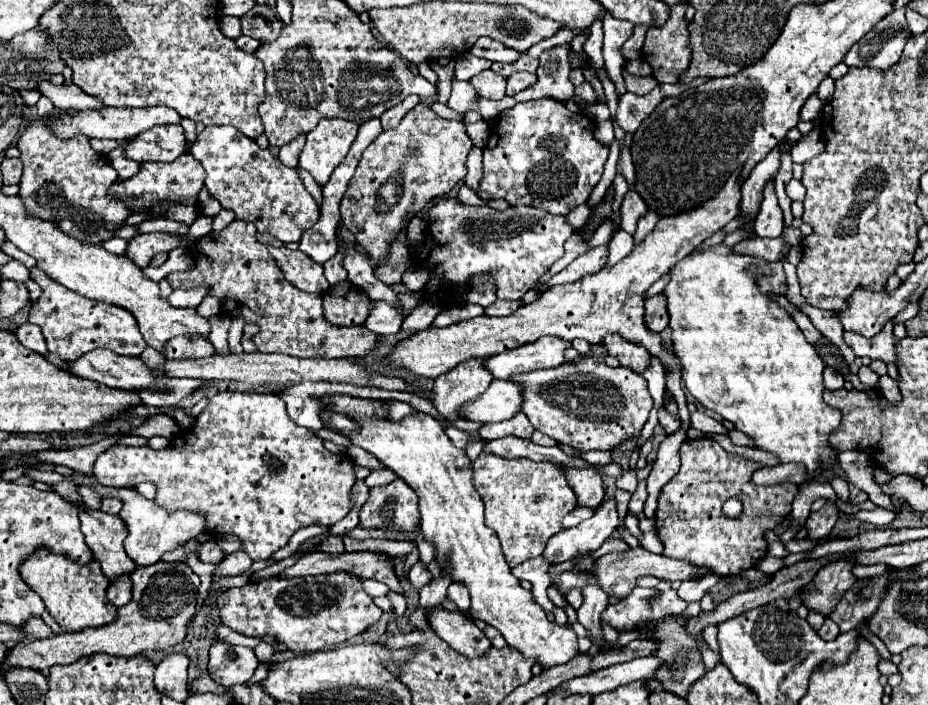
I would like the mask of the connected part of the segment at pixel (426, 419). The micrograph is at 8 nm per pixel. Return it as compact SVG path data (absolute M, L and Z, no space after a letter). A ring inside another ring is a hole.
M350 394L324 396L322 402L324 408L344 414L360 426L358 432L338 430L340 434L376 456L382 466L396 472L418 494L422 536L436 546L438 564L448 560L454 582L466 582L472 598L470 616L500 630L510 646L526 654L526 658L536 658L544 670L574 658L574 654L578 654L576 632L550 622L532 592L524 590L520 580L512 576L510 566L506 566L506 560L502 558L496 532L484 524L484 502L472 486L472 462L464 450L450 442L442 424L422 412L392 422L388 408L382 402L362 400Z

